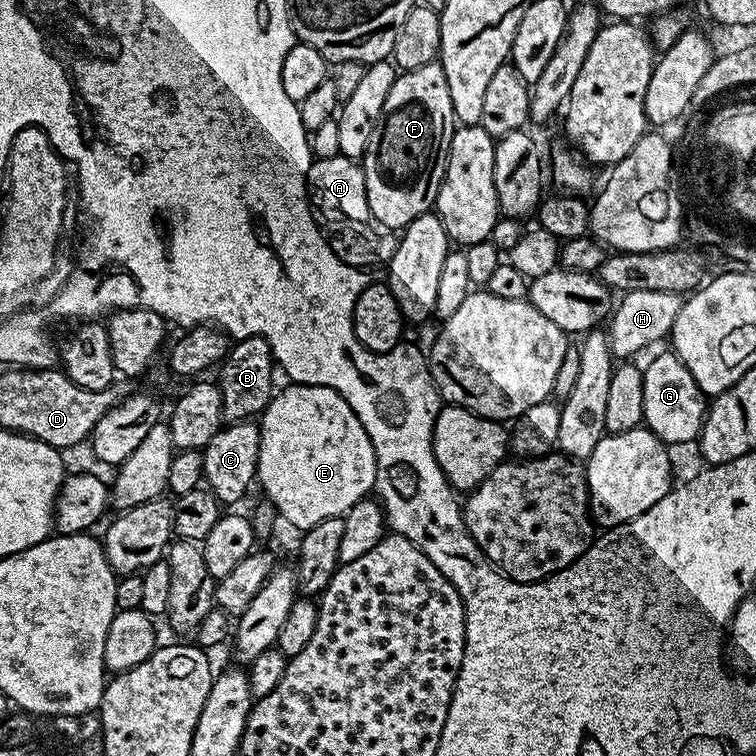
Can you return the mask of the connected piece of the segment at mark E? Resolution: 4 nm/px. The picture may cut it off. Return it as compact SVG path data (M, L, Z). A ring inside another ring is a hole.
M289 383L288 388L284 388L273 395L271 402L266 406L266 410L259 417L260 426L260 449L258 450L258 466L256 474L258 484L264 487L267 503L276 509L281 521L289 520L294 527L299 530L307 530L318 526L318 522L326 522L335 516L343 516L350 511L359 500L365 499L376 487L376 451L362 426L362 422L354 414L352 407L333 388L326 386L310 386L309 384Z

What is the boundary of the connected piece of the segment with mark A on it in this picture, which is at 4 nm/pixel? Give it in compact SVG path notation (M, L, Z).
M341 155L313 159L308 171L308 195L328 243L342 262L355 268L372 270L375 264L384 266L392 259L397 233L374 218L374 210L370 210L370 202L366 198L364 170L357 161Z

